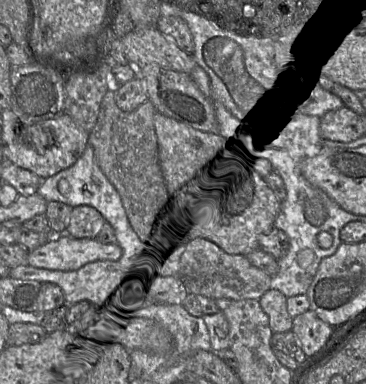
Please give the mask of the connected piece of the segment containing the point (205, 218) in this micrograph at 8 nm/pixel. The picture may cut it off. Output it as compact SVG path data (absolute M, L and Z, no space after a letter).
M157 111L154 115L154 126L162 174L180 209L187 238L203 236L232 255L246 256L258 248L262 236L274 227L282 202L267 185L264 177L249 164L241 149L222 133L212 134L196 130Z

